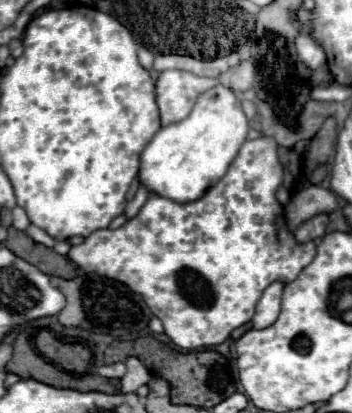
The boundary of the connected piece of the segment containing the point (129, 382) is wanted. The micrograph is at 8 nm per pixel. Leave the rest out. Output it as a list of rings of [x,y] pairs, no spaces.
[[[128,358],[128,372],[126,376],[120,380],[122,388],[120,392],[122,394],[128,394],[128,392],[136,392],[140,386],[148,384],[150,380],[150,372],[142,366],[142,362],[138,358]]]

